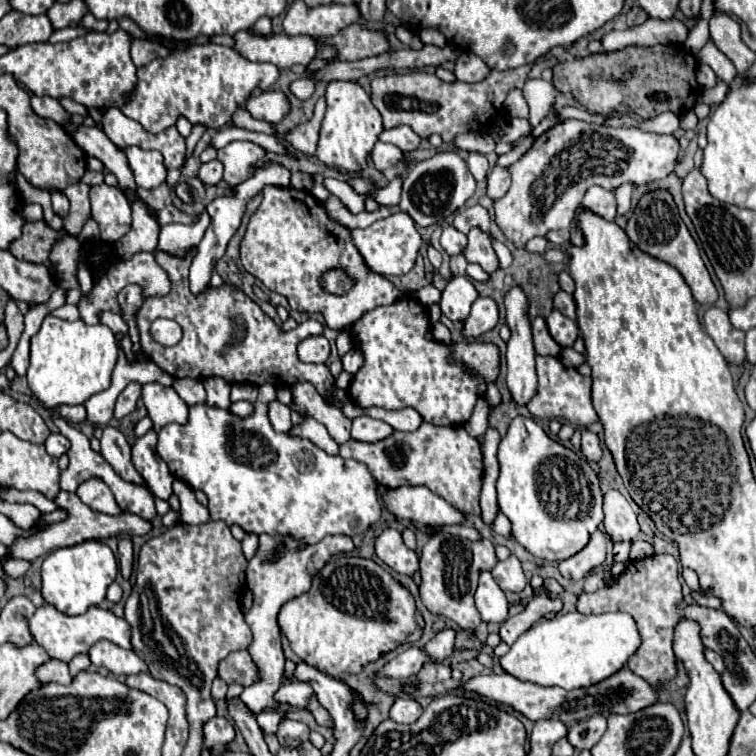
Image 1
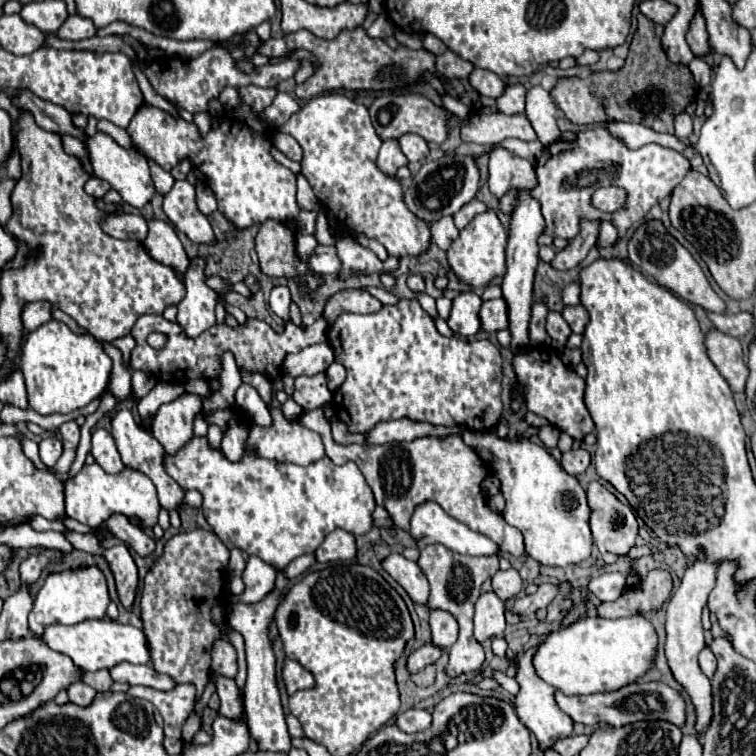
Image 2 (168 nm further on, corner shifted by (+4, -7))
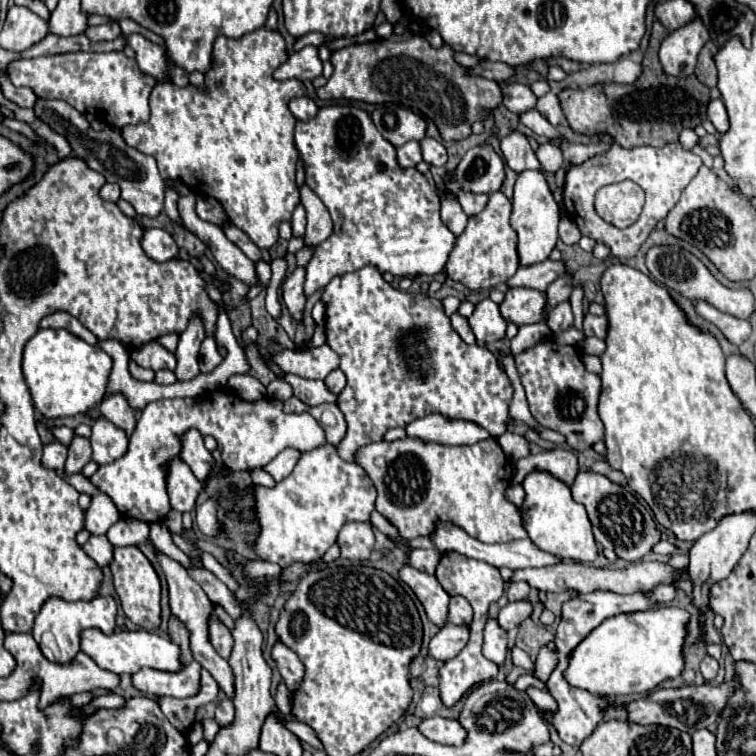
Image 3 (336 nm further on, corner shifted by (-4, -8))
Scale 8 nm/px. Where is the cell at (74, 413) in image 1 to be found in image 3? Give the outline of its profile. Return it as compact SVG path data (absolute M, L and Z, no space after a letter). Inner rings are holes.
M75 435L69 445L69 457L65 463L65 473L79 473L91 461L91 443L85 437Z

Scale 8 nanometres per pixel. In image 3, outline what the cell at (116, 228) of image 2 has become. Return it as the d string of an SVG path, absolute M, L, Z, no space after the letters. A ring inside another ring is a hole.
M145 229L141 245L143 245L145 253L151 259L159 261L159 263L175 259L177 253L179 253L173 237L167 231L163 231L163 229Z

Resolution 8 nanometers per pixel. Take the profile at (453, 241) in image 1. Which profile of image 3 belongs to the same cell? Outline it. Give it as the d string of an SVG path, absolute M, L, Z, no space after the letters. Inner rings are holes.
M441 197L441 221L447 225L447 229L459 237L465 231L467 217L459 205L459 201L449 201L449 197Z

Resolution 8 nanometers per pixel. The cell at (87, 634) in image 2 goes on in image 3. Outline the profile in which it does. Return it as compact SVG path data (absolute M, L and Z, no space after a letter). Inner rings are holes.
M83 629L81 631L81 651L85 655L89 655L101 669L107 669L111 673L135 673L141 667L151 667L151 669L159 669L159 671L179 671L181 669L181 661L179 661L179 649L177 645L173 645L167 637L159 637L157 633L139 629L139 631L127 631L127 629L119 629L113 633L103 633L101 629Z

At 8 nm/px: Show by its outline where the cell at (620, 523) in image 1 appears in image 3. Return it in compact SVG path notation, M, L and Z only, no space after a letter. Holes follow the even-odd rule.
M581 469L575 483L571 485L571 493L577 503L585 505L589 513L589 521L593 525L595 541L603 549L615 551L621 559L639 561L659 541L659 531L653 519L653 511L627 487L609 481L605 475L587 473Z

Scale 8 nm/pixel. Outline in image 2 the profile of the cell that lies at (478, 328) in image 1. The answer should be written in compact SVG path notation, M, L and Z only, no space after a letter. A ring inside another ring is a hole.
M505 298L497 300L487 300L481 306L481 326L487 332L497 332L505 330L509 326L509 316L507 316L507 304Z

